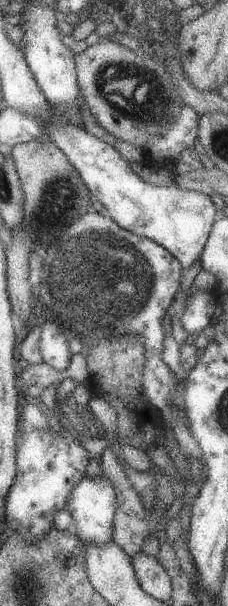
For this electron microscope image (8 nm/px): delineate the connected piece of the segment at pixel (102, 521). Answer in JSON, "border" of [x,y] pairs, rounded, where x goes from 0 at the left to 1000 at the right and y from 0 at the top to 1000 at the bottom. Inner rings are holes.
{"border":[[[452,781],[443,790],[386,789],[364,784],[298,815],[285,837],[316,853],[307,873],[373,899],[465,898],[491,889],[504,838],[509,817],[500,815],[500,804]]]}

